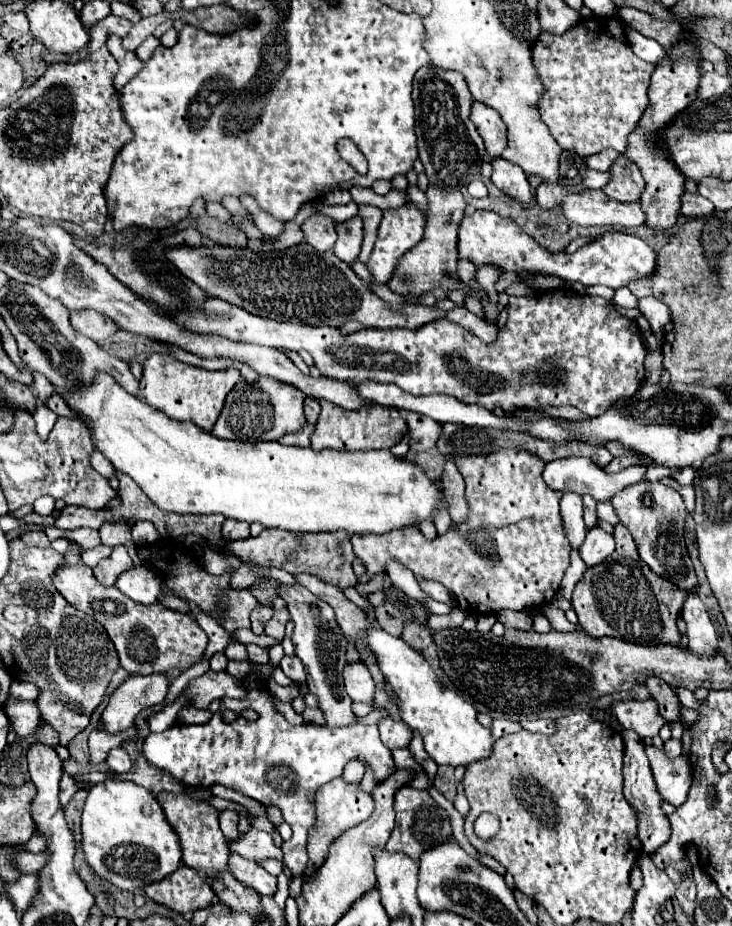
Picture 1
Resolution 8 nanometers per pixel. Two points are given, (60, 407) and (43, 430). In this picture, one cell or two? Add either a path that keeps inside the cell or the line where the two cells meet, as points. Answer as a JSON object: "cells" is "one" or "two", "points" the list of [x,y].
{"cells":"two","points":[[41,402],[43,405],[45,405],[45,407],[48,407],[49,409],[51,409],[51,411],[54,411],[58,416]]}

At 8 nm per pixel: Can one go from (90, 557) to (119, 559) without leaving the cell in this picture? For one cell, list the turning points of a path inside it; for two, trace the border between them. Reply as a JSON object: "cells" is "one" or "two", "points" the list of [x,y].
{"cells":"two","points":[[92,568],[94,568],[94,566],[97,566],[97,563],[99,563],[101,559],[109,557],[109,555],[113,553],[114,548]]}

